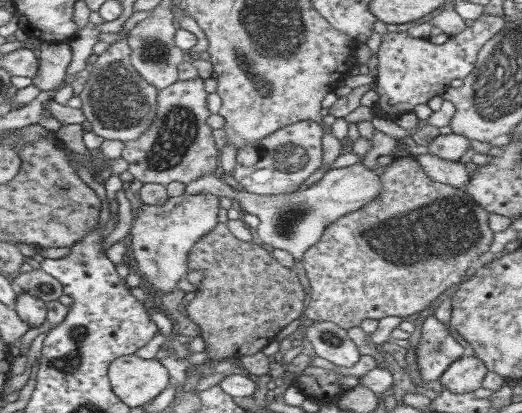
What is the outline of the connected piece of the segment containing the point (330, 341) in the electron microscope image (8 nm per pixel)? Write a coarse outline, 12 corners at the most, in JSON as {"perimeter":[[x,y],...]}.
{"perimeter":[[309,321],[304,337],[314,356],[338,368],[359,360],[335,323]]}

